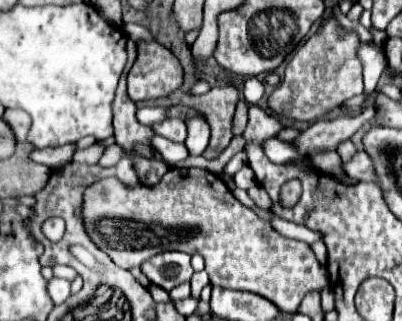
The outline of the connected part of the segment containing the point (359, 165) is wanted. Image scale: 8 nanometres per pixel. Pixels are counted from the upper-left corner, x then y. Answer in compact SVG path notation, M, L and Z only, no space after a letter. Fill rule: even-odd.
M361 131L353 137L355 145L357 145L357 155L351 159L351 163L347 163L347 165L343 165L343 167L345 167L345 171L349 173L349 177L353 177L353 179L357 179L357 181L369 181L369 183L379 185L377 173L373 173L373 159L365 153L359 135L361 135Z

